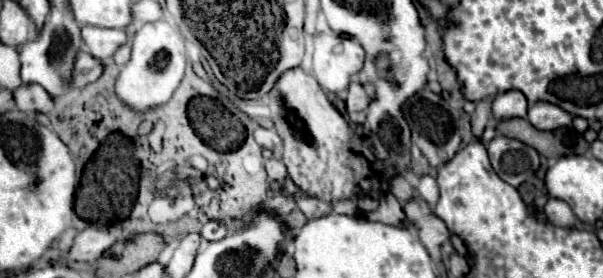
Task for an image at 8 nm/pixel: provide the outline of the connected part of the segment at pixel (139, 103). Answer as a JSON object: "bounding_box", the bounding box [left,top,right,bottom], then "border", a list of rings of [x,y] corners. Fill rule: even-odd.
{"bounding_box":[116,22,186,112],"border":[[[148,22],[144,24],[132,40],[132,56],[130,60],[120,68],[120,74],[116,78],[116,96],[134,112],[146,112],[150,108],[158,108],[170,100],[174,90],[178,88],[186,66],[186,54],[184,54],[184,38],[180,36],[180,30],[166,22]]]}

